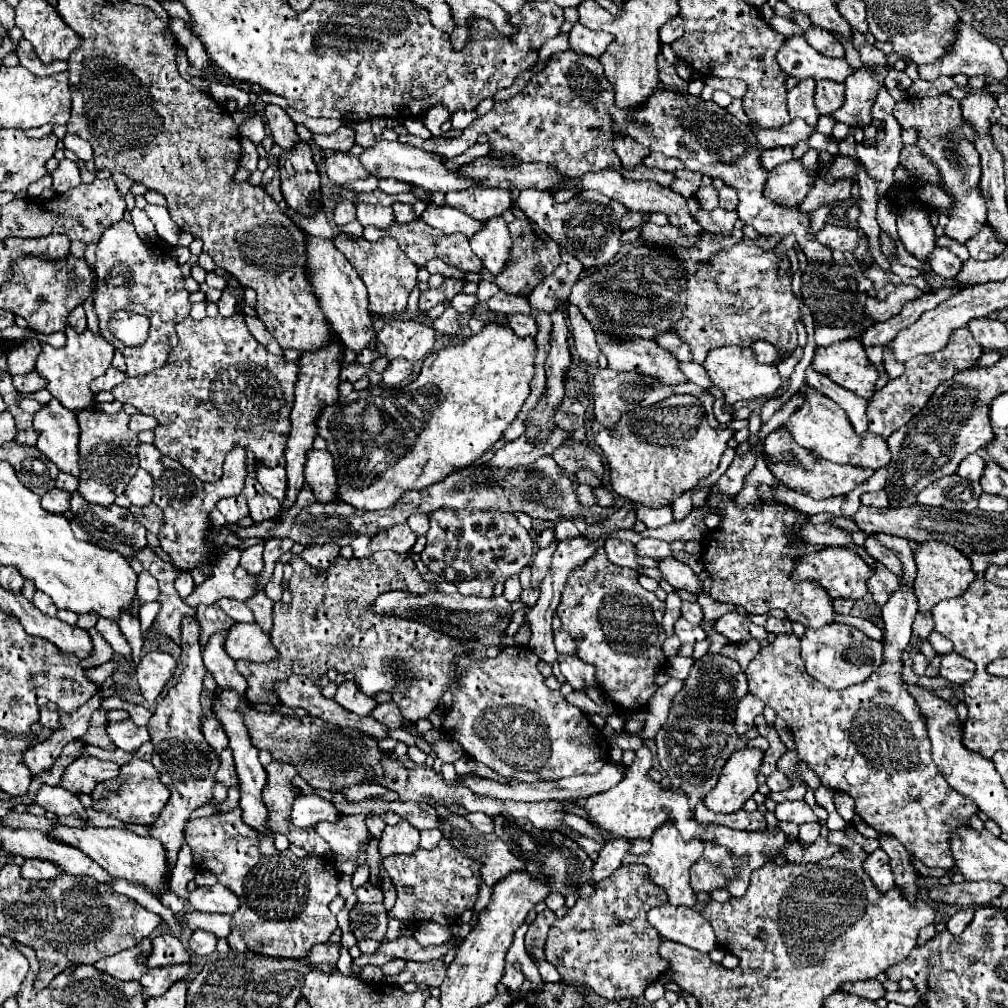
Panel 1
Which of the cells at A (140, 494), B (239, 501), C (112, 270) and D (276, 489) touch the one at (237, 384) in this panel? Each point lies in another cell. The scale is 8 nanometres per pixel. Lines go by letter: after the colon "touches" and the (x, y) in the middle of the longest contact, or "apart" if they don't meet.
A: apart
B: apart
C: touches (168, 356)
D: touches (266, 464)

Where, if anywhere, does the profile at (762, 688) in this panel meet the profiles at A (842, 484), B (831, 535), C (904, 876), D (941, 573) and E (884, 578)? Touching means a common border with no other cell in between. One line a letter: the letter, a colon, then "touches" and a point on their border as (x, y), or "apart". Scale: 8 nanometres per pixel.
A: apart
B: apart
C: touches (897, 840)
D: touches (916, 600)
E: touches (890, 596)

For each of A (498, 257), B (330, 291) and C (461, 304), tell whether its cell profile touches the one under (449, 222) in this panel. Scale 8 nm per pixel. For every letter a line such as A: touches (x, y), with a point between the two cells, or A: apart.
A: touches (478, 230)
B: apart
C: apart

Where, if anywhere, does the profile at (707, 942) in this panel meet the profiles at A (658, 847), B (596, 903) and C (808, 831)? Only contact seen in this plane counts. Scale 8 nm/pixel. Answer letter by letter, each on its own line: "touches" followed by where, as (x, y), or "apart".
A: touches (682, 904)
B: touches (651, 923)
C: apart

